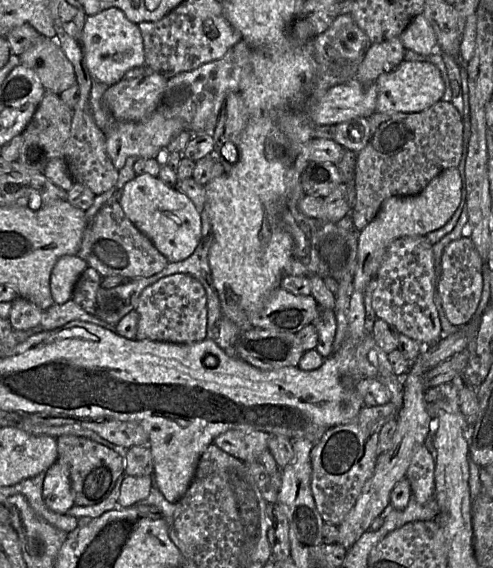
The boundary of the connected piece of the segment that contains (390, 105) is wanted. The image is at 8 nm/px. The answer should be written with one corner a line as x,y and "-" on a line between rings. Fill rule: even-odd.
402,61
376,80
378,97
375,112
417,113
442,100
445,85
439,69
428,61

